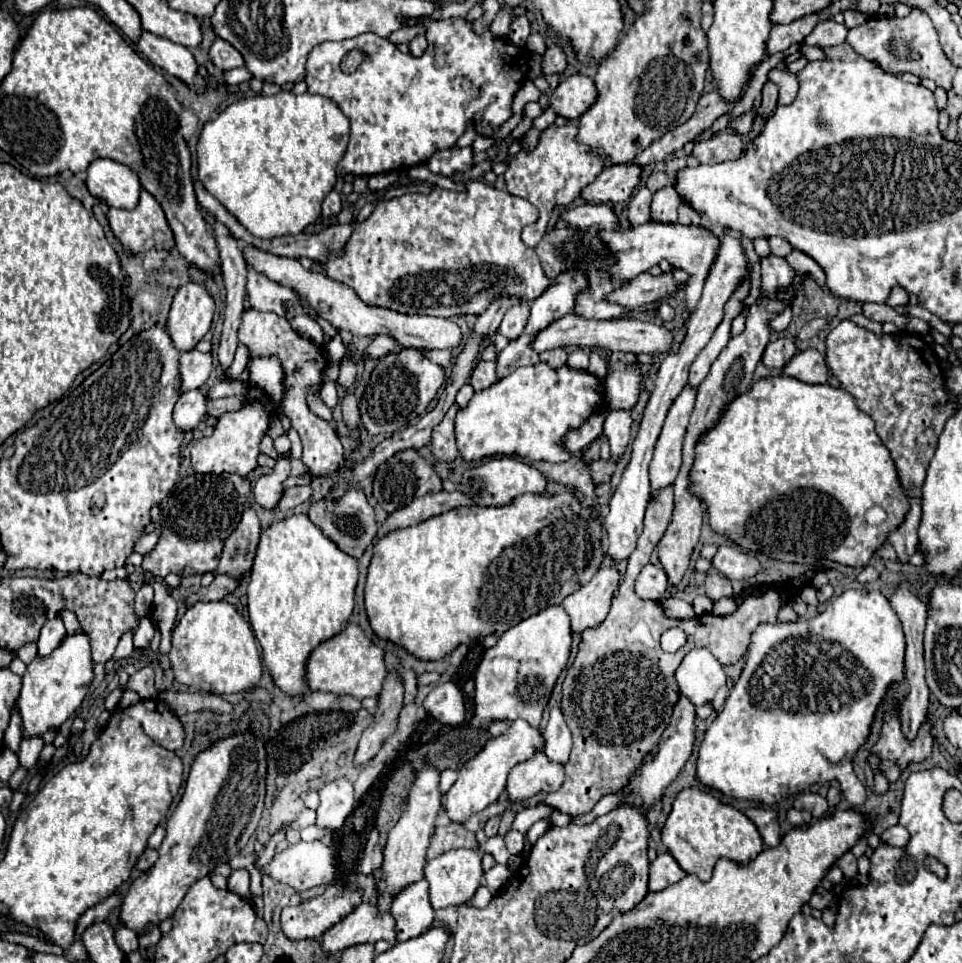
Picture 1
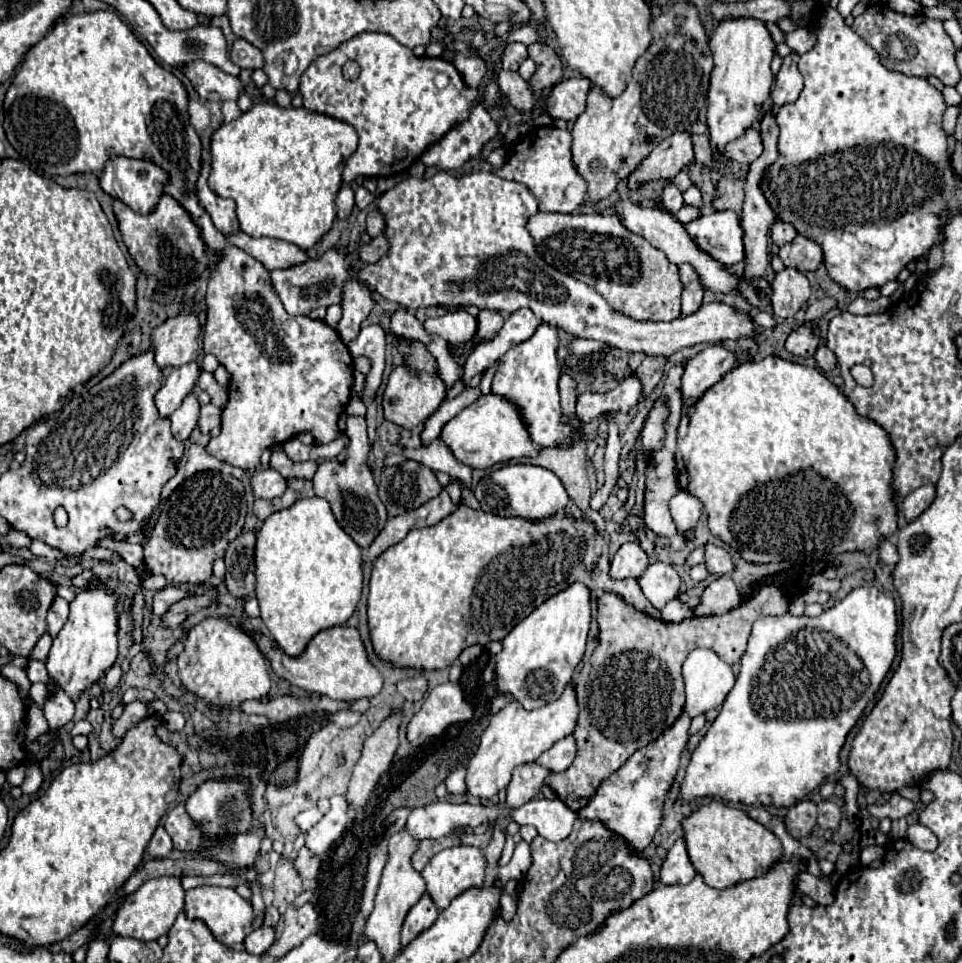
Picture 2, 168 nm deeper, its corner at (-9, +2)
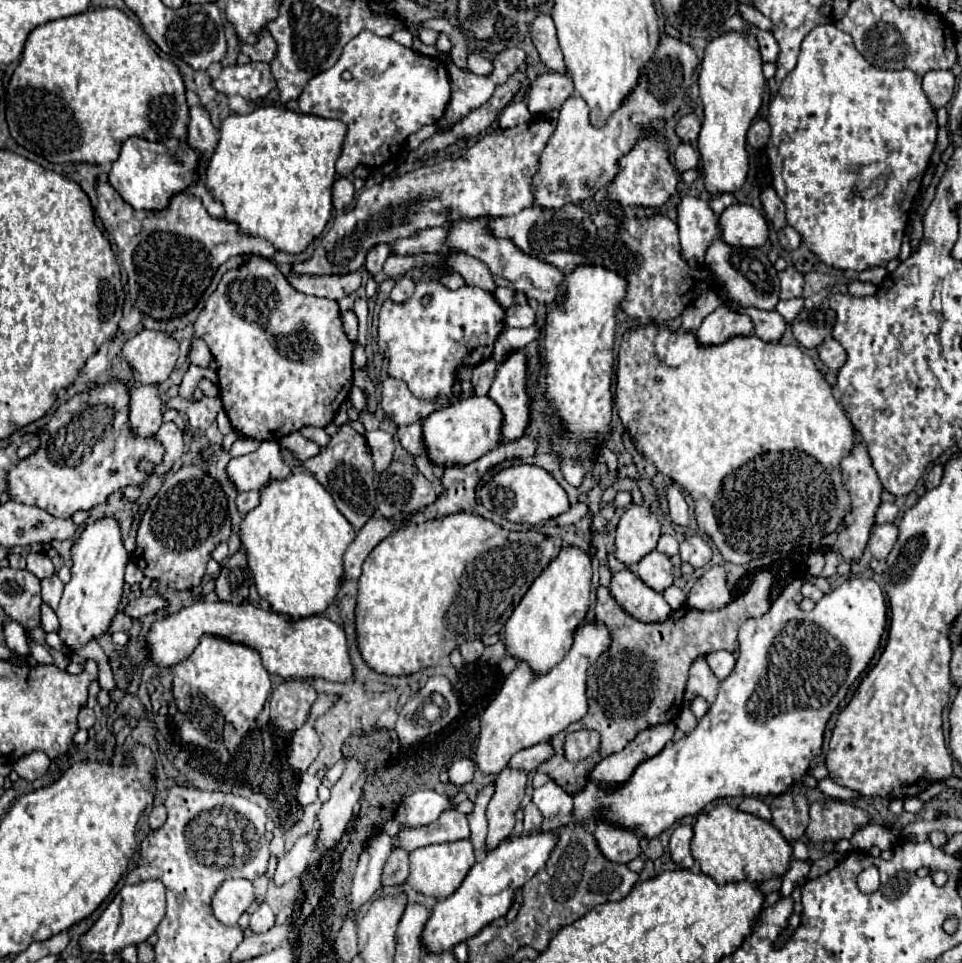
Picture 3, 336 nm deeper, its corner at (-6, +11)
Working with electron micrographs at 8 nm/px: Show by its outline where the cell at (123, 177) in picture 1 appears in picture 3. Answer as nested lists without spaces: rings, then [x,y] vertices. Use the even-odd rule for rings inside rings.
[[[129,137],[119,153],[119,159],[113,163],[109,173],[109,183],[115,191],[135,209],[163,211],[169,207],[171,195],[187,191],[199,179],[201,151],[189,145],[187,139],[167,139],[167,141],[147,141],[139,137]]]

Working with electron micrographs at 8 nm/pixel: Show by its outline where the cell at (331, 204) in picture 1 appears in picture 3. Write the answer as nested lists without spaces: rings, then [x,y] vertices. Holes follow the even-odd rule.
[[[339,177],[333,183],[333,205],[337,211],[347,209],[353,203],[353,195],[355,195],[355,189],[353,189],[353,183],[349,179]]]

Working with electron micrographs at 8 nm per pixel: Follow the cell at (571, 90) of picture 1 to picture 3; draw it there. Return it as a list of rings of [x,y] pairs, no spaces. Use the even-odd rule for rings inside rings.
[[[543,73],[531,81],[527,91],[527,107],[533,115],[561,109],[565,99],[573,95],[573,81],[565,73]]]

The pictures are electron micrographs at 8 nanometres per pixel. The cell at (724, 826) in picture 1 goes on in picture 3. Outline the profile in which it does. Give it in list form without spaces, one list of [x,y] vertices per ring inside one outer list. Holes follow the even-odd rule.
[[[725,803],[715,805],[711,811],[703,811],[697,815],[697,823],[693,827],[691,853],[699,863],[701,871],[715,879],[715,883],[725,885],[733,881],[749,881],[761,883],[773,877],[783,875],[789,869],[793,859],[793,849],[789,841],[767,821],[733,809]]]

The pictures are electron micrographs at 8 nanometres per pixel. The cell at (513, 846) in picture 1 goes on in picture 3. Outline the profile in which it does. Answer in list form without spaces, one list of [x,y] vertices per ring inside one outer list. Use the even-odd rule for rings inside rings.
[[[529,803],[523,809],[523,835],[531,835],[542,831],[543,817],[539,815],[539,809],[535,803]]]

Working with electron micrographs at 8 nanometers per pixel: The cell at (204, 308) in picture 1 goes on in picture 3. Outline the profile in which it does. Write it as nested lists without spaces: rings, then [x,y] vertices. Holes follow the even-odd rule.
[[[139,331],[123,345],[123,359],[143,385],[163,383],[179,357],[179,343],[159,331]]]

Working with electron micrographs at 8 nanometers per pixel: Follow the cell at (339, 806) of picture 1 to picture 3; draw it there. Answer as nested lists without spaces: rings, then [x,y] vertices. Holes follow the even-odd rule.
[[[315,831],[303,835],[295,843],[295,847],[277,863],[277,871],[275,871],[275,877],[273,877],[275,885],[279,887],[279,885],[291,881],[293,877],[301,875],[307,869],[313,853],[315,853]]]

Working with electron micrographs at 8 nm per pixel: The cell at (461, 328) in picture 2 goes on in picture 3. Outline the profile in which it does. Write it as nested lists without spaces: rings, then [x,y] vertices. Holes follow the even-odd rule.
[[[427,277],[417,281],[415,293],[403,301],[395,303],[387,299],[379,311],[377,321],[377,343],[379,353],[383,359],[387,359],[387,375],[393,379],[403,379],[409,387],[409,391],[419,399],[437,399],[437,397],[451,397],[453,395],[453,383],[457,381],[457,371],[461,367],[477,367],[479,363],[487,361],[493,353],[495,339],[505,327],[505,309],[497,303],[493,293],[483,291],[481,287],[469,287],[463,285],[459,289],[447,289],[441,285],[435,277]],[[425,293],[431,293],[431,303],[423,305],[421,297]]]

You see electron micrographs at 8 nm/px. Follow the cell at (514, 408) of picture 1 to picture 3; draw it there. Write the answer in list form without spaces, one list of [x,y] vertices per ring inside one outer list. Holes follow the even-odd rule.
[[[485,395],[485,397],[469,397],[455,401],[449,407],[433,411],[423,421],[423,445],[427,447],[427,457],[433,465],[451,467],[451,465],[467,465],[483,457],[487,451],[495,449],[501,443],[501,409]]]

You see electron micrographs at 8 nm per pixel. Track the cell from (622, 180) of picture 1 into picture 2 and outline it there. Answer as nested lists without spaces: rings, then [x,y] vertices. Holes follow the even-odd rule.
[[[676,132],[662,140],[628,176],[628,188],[638,188],[654,180],[672,180],[684,166],[694,160],[692,140],[688,132]]]

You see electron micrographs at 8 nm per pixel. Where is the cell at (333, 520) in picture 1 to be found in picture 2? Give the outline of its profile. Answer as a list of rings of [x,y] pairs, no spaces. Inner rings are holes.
[[[348,416],[346,430],[344,430],[344,434],[350,438],[346,460],[342,464],[340,462],[324,462],[324,464],[320,464],[318,470],[316,470],[316,474],[314,474],[314,478],[312,478],[316,496],[328,500],[328,504],[330,504],[330,508],[332,508],[338,524],[342,526],[342,530],[362,550],[366,550],[374,542],[374,538],[384,528],[386,518],[388,518],[386,516],[386,506],[378,498],[372,472],[366,466],[368,452],[370,452],[368,432],[366,430],[368,430],[366,418],[362,418],[362,416]]]

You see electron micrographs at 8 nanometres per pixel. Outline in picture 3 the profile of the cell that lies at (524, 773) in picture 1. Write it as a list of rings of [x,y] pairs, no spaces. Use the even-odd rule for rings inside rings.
[[[503,769],[495,781],[495,793],[487,805],[489,833],[485,839],[485,851],[493,851],[505,837],[511,835],[515,825],[515,813],[523,801],[523,789],[527,775],[517,769]]]

